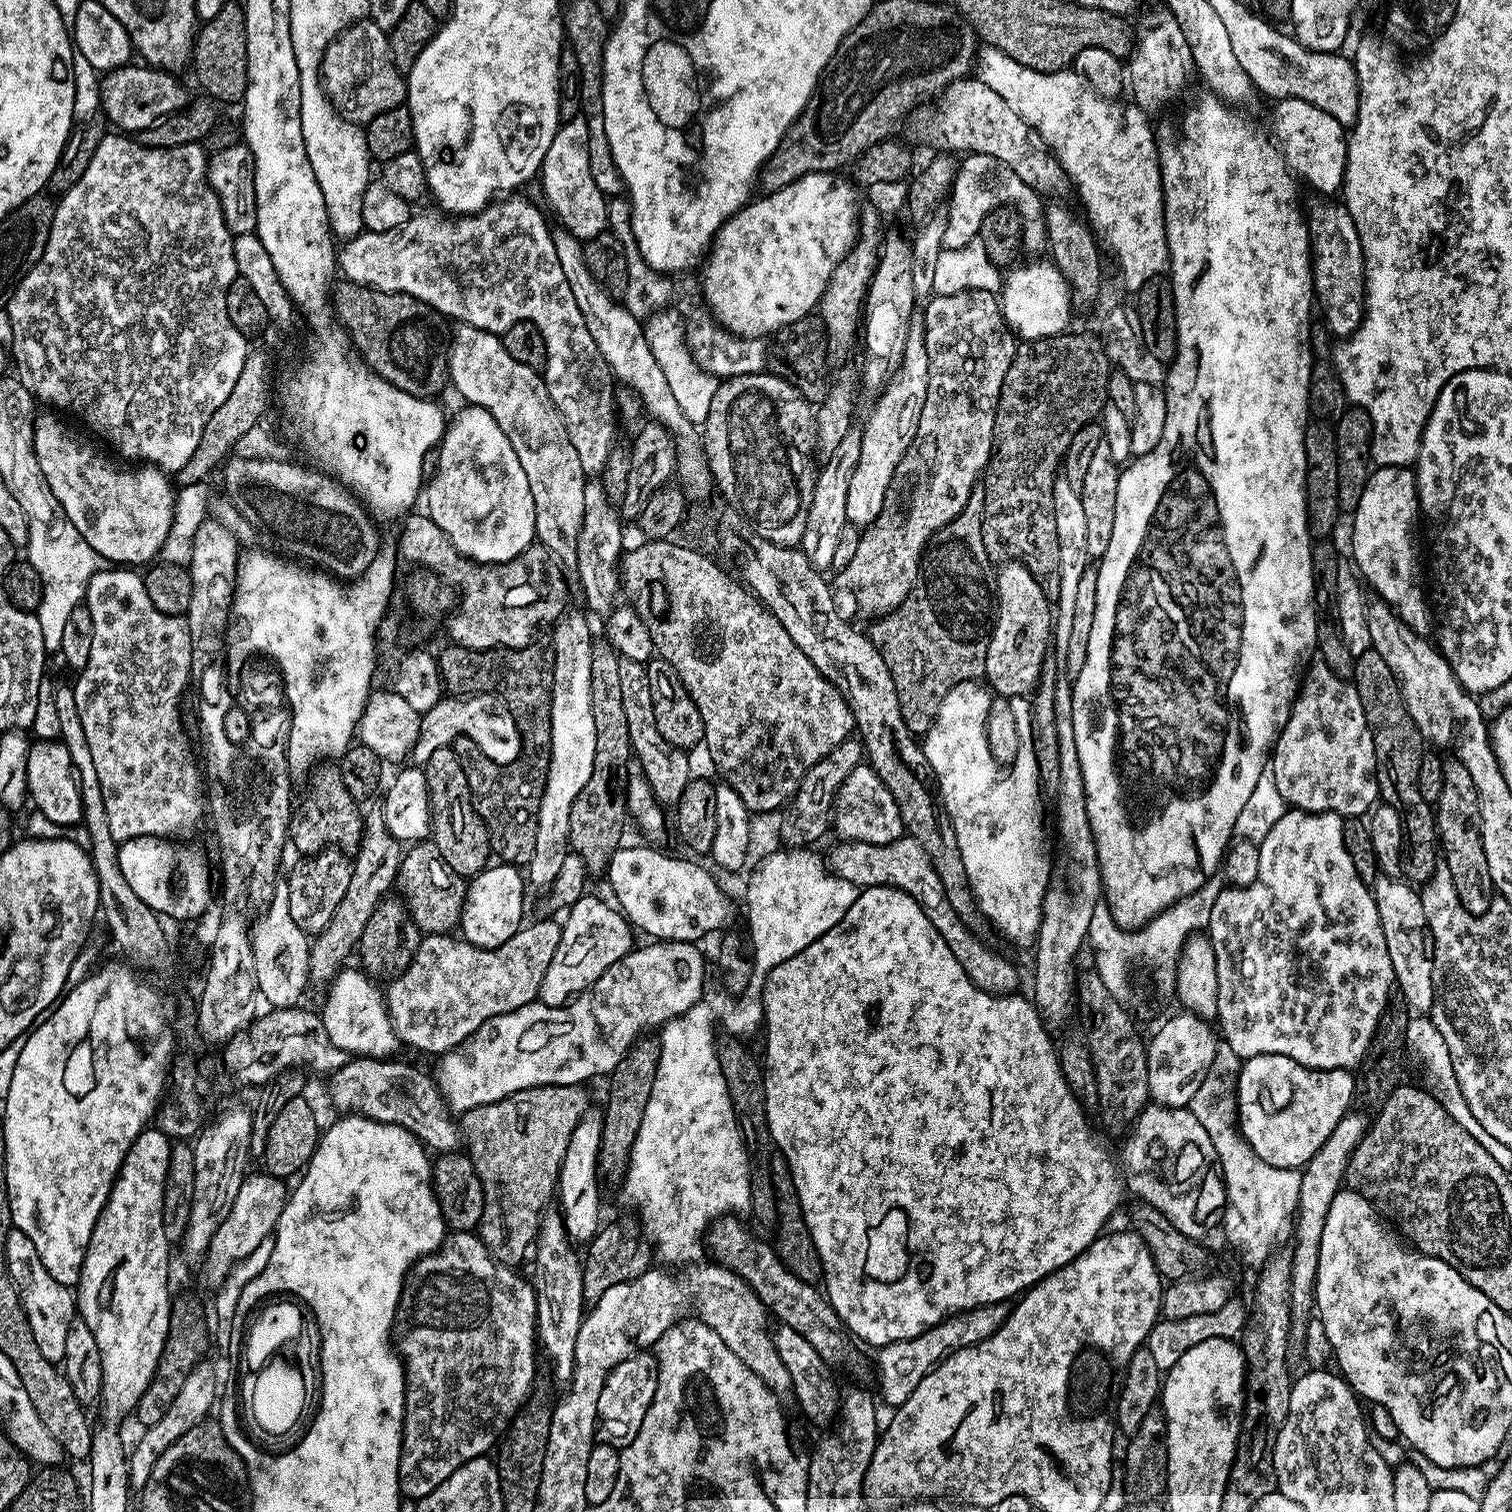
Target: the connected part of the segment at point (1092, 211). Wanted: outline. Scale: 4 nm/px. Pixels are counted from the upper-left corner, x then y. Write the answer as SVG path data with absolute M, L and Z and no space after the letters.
M983 47L977 53L976 59L976 76L982 82L989 86L990 90L996 94L1006 98L1006 102L1010 102L1010 110L1014 110L1014 114L1018 114L1032 127L1042 138L1042 142L1046 142L1046 146L1052 151L1057 162L1064 167L1064 173L1068 175L1069 181L1074 185L1074 192L1080 195L1080 200L1084 203L1084 208L1088 211L1086 215L1087 223L1090 225L1097 241L1106 249L1110 255L1116 259L1116 268L1120 271L1120 276L1129 284L1132 290L1142 288L1149 283L1159 272L1167 273L1168 267L1168 243L1166 242L1166 230L1164 229L1164 191L1162 190L1162 178L1160 177L1160 163L1158 162L1158 154L1156 153L1156 133L1154 124L1149 113L1143 108L1138 107L1134 102L1128 104L1119 104L1121 101L1116 98L1105 98L1097 96L1091 88L1085 84L1080 73L1075 70L1065 70L1062 72L1035 72L1029 68L1024 68L1021 63L1015 62L1008 55L1004 54L997 48Z

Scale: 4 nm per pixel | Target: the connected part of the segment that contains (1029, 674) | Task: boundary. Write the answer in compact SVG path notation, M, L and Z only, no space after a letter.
M1019 560L1001 563L994 572L994 619L990 624L986 666L984 667L987 687L997 697L1004 696L1000 698L1027 697L1040 680L1040 671L1049 655L1053 640L1054 608L1050 603L1050 597L1042 590L1042 586L1038 586L1034 574L1030 574L1030 570L1025 564L1021 564Z

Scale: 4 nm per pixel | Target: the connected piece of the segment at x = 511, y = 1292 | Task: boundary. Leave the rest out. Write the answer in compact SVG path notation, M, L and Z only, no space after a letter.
M452 1232L445 1235L443 1244L434 1252L421 1256L404 1278L404 1289L400 1292L400 1304L396 1308L398 1325L398 1352L404 1364L404 1433L400 1451L400 1490L405 1497L419 1498L429 1496L454 1470L466 1462L491 1453L497 1447L498 1437L507 1433L511 1423L525 1407L528 1395L532 1392L532 1383L536 1380L536 1352L538 1356L538 1333L536 1331L536 1289L516 1273L515 1267L501 1264L480 1241L476 1232Z

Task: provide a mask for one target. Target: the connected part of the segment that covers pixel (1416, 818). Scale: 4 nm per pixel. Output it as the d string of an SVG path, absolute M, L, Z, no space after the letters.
M1373 650L1355 657L1352 665L1351 683L1358 690L1358 698L1362 702L1362 710L1366 714L1366 722L1370 734L1374 738L1374 754L1376 755L1376 786L1378 796L1383 803L1394 806L1398 810L1402 830L1404 831L1404 849L1402 850L1402 876L1413 886L1423 886L1434 874L1438 866L1438 833L1436 830L1436 813L1433 805L1422 798L1418 790L1418 772L1426 751L1426 741L1420 736L1418 726L1407 712L1406 702L1403 701L1402 690L1390 668L1386 666L1381 654Z

